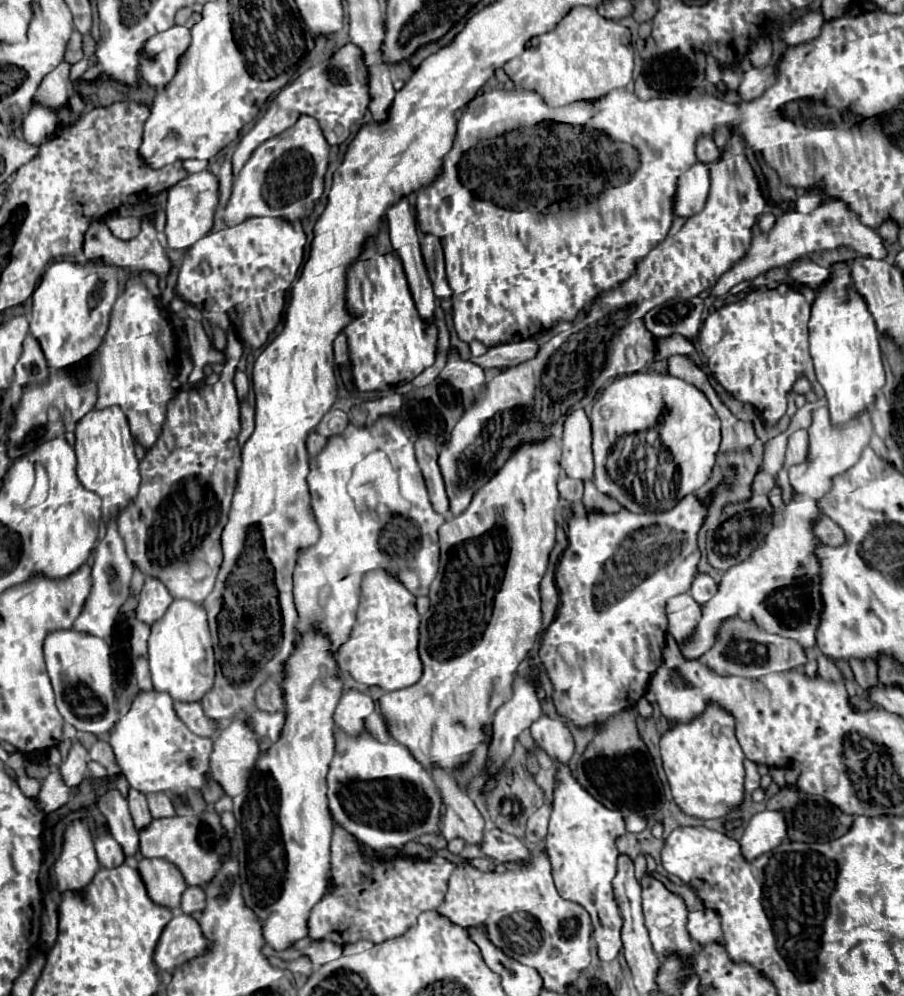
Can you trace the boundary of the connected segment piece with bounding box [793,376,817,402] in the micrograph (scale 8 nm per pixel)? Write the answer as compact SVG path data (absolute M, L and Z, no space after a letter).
M799 376L799 378L795 380L795 384L793 384L793 394L805 396L807 402L815 402L815 400L817 400L817 396L815 396L815 392L813 392L813 388L811 388L811 384L807 382L805 376Z

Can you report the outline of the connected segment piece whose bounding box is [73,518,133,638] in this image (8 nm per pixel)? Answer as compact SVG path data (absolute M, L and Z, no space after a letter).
M113 518L107 522L107 534L103 540L97 542L95 548L95 562L91 568L91 592L83 604L83 610L79 614L79 618L75 620L73 628L79 632L89 632L95 634L99 638L109 638L113 634L113 624L117 618L119 608L125 604L125 600L129 598L129 582L133 576L133 562L129 560L129 556L125 554L125 546L123 546L123 538L117 532L117 524L113 522Z

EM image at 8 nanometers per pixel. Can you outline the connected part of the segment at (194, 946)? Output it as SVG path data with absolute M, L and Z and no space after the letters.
M187 914L175 916L159 936L155 946L153 962L159 970L173 972L183 962L199 956L207 948L207 940L203 938L197 920Z

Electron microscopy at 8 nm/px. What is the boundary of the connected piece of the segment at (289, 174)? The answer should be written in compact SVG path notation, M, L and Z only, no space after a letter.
M299 116L289 130L265 140L241 168L233 182L231 200L225 208L225 224L237 226L253 216L279 216L289 222L309 216L315 200L323 194L323 176L329 166L329 152L331 146L315 118Z

